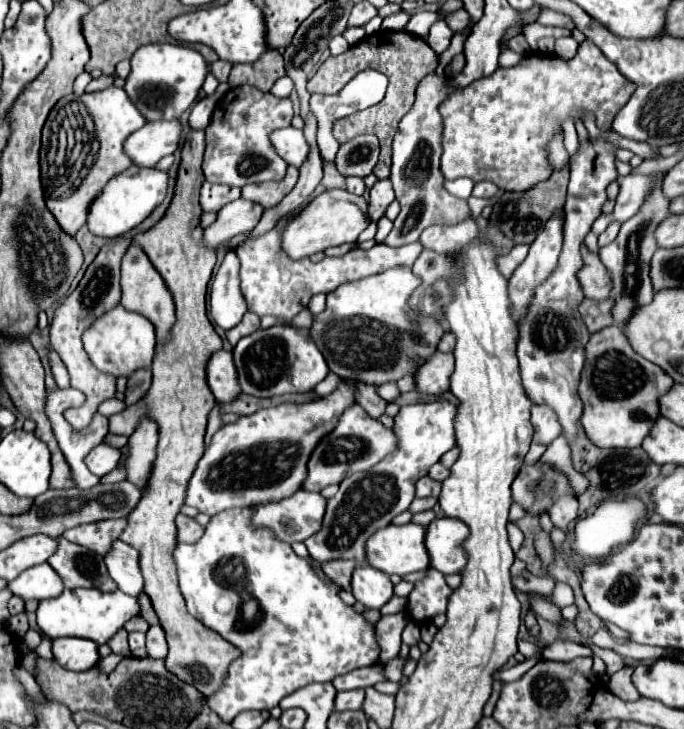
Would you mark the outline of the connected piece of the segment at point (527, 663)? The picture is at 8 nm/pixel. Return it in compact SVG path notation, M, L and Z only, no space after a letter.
M540 654L535 655L532 658L527 658L527 660L523 660L521 664L517 664L517 666L513 666L513 668L501 668L501 670L497 670L495 674L493 674L493 678L495 680L505 680L505 682L511 682L511 680L515 680L515 678L519 678L521 674L525 674L535 662L538 662L540 658Z

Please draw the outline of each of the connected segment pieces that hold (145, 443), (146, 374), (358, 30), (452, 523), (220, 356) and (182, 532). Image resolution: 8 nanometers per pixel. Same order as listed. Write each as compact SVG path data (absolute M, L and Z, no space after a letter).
M141 420L139 428L129 436L129 460L127 460L127 480L133 482L139 490L145 488L147 474L151 470L151 462L155 460L157 446L157 426L155 422Z
M137 370L129 380L127 380L127 392L125 392L125 404L131 406L139 398L147 394L151 388L151 370Z
M349 26L349 28L343 32L343 38L345 38L351 46L355 46L357 42L361 42L361 40L365 38L365 30L363 30L361 26Z
M437 518L427 526L427 548L431 550L431 566L443 574L459 574L467 566L467 550L463 542L469 530L457 518Z
M221 348L213 352L205 372L207 372L207 384L219 402L229 402L241 392L235 374L233 354L229 350L225 352L225 348Z
M179 514L177 516L177 542L197 542L203 534L203 528L189 516L183 516Z

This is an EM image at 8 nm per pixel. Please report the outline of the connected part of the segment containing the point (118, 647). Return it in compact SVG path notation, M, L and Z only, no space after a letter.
M119 630L119 634L115 634L115 638L111 638L111 642L107 642L107 644L109 644L109 648L115 654L121 654L123 658L131 656L131 650L129 650L129 644L127 644L127 632L125 630Z

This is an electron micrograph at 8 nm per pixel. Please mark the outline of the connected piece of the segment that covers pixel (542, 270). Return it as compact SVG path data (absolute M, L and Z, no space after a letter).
M555 210L547 220L543 232L531 244L527 258L515 268L509 280L511 300L515 302L517 310L515 312L517 322L519 314L523 312L523 306L531 302L531 290L535 290L535 286L539 286L539 282L543 282L543 278L551 274L551 270L557 266L561 242L563 242L563 218L561 212Z

